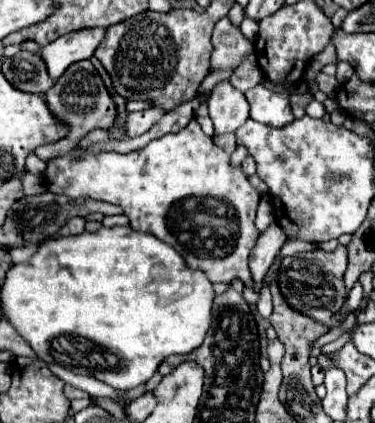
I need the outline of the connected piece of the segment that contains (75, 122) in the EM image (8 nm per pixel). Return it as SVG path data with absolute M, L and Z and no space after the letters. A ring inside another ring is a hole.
M81 60L81 62L71 64L65 70L65 74L57 80L57 84L45 94L45 100L49 104L51 112L69 126L69 134L67 134L67 138L59 140L55 144L45 144L45 146L39 146L35 150L35 154L43 162L49 162L53 158L69 154L77 146L79 138L83 138L87 132L91 132L95 128L109 128L115 122L115 114L117 114L115 104L113 104L113 100L105 88L105 84L101 82L101 78L95 74L95 68L89 60Z

